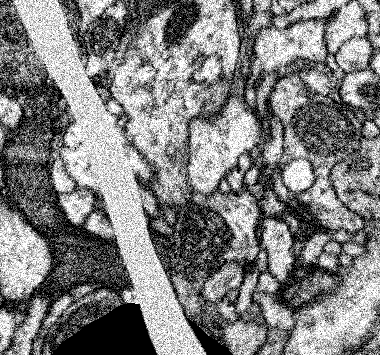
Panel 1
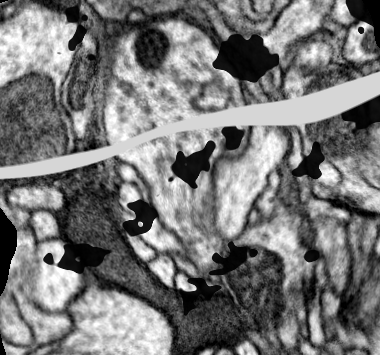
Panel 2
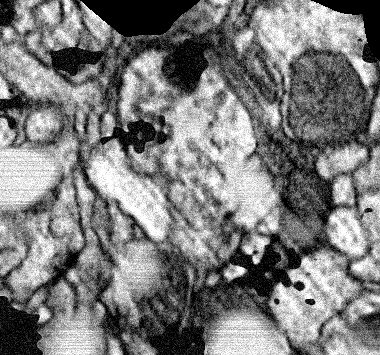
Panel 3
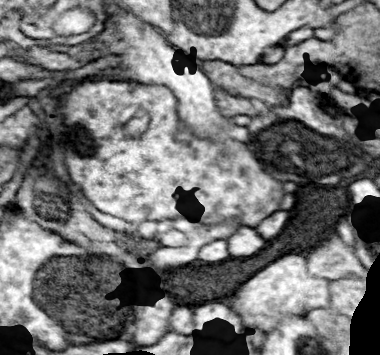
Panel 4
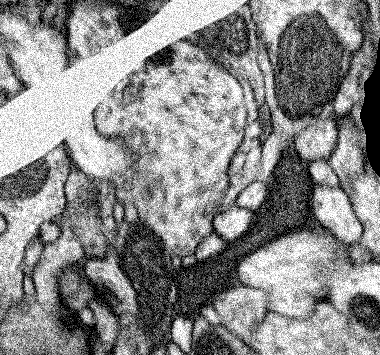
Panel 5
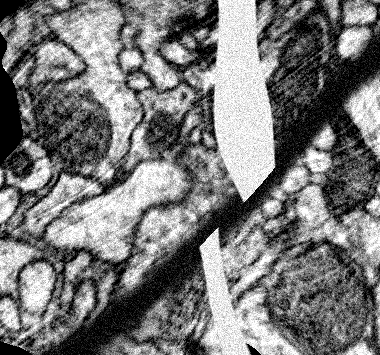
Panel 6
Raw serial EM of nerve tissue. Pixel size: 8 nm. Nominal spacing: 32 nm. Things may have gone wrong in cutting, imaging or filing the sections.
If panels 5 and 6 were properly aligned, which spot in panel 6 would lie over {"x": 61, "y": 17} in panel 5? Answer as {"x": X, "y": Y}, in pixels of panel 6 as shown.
{"x": 112, "y": 276}

